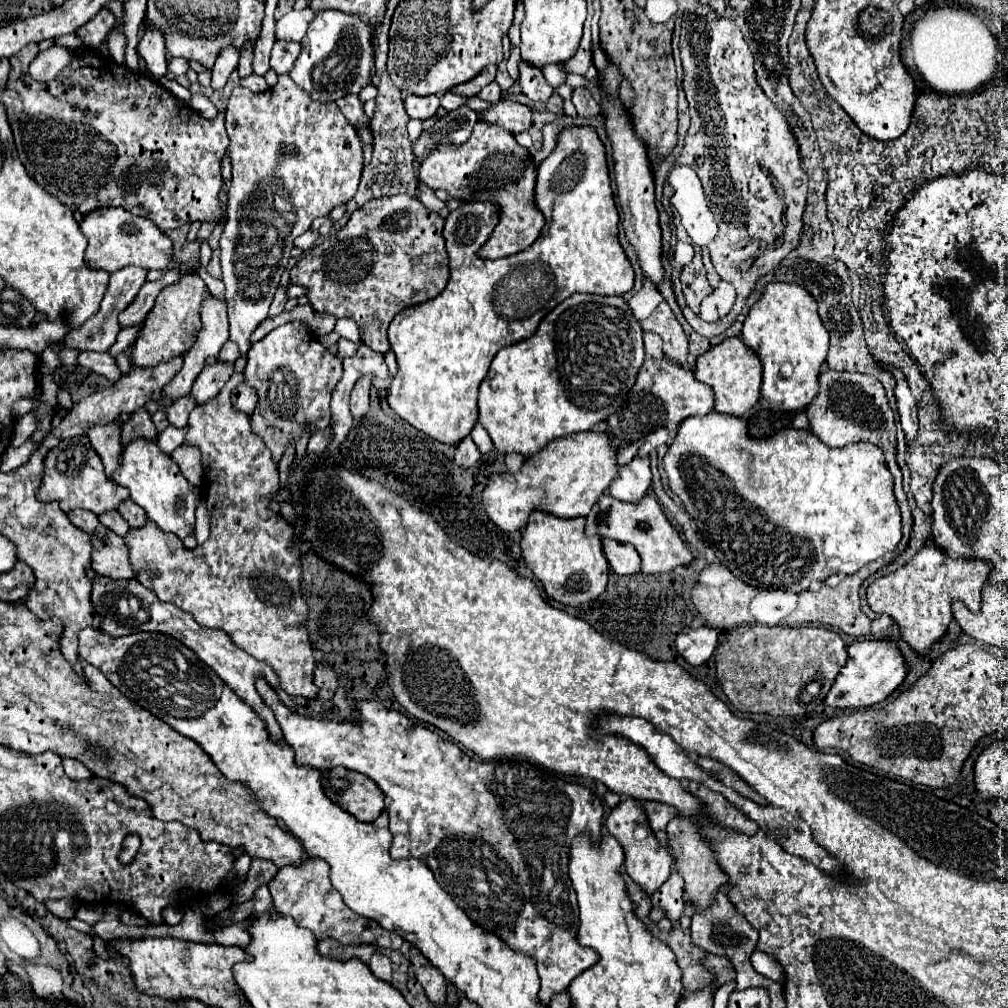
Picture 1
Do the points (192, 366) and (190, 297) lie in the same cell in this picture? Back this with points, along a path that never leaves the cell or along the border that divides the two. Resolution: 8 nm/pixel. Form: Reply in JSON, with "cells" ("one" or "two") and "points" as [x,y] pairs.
{"cells":"two","points":[[184,356],[193,346],[194,341],[197,339],[197,334],[202,328],[199,316],[200,307],[206,300],[206,297],[210,295]]}

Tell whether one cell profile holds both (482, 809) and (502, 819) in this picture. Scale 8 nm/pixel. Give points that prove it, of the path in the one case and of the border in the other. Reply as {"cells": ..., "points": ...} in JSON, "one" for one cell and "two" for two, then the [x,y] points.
{"cells":"one","points":[[492,813]]}

